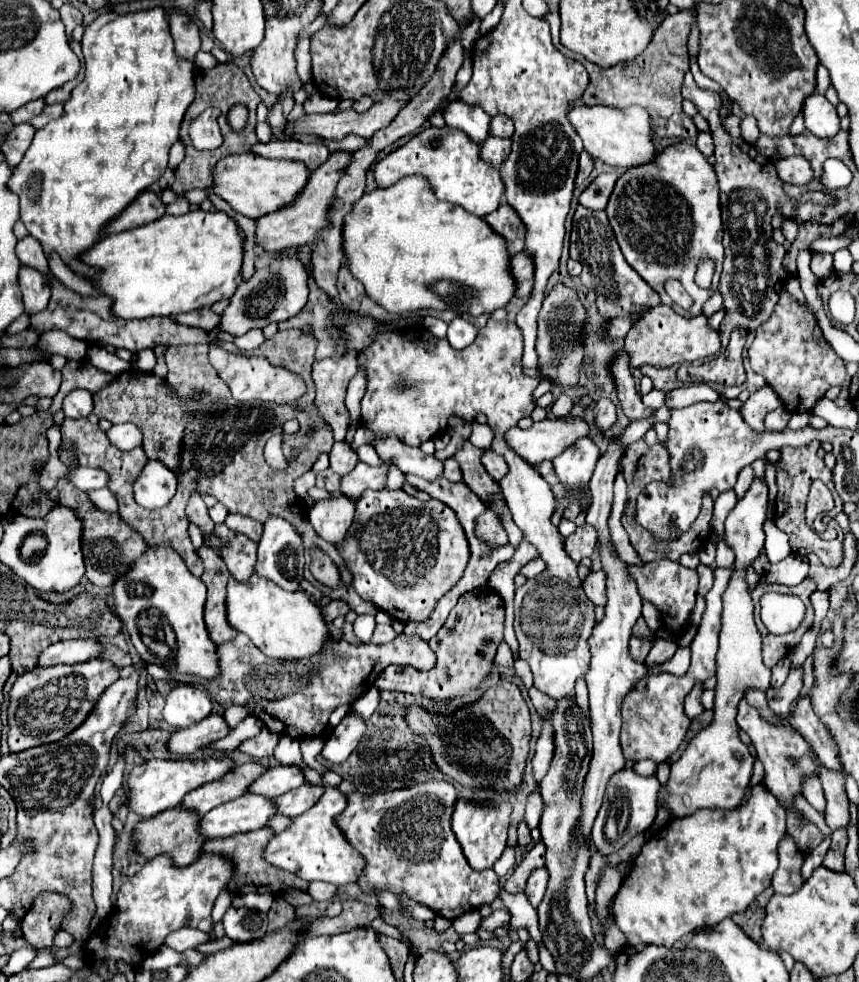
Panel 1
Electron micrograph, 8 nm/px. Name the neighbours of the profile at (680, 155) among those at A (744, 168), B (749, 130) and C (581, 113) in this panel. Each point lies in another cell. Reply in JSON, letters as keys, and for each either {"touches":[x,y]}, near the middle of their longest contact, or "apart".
{"A":{"touches":[722,226]},"B":"apart","C":{"touches":[641,164]}}

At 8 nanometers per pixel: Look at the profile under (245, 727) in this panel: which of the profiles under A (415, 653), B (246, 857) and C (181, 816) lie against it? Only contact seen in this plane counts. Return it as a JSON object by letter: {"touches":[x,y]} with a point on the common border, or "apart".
{"A":{"touches":[258,718]},"B":"apart","C":"apart"}

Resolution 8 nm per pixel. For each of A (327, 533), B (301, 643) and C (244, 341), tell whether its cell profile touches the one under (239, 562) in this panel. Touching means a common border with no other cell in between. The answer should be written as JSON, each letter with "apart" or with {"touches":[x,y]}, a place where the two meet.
{"A":"apart","B":{"touches":[241,581]},"C":"apart"}

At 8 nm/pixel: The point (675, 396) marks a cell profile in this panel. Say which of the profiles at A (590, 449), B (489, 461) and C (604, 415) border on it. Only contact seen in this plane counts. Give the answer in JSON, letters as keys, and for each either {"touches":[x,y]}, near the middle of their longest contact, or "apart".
{"A":"apart","B":"apart","C":"apart"}

